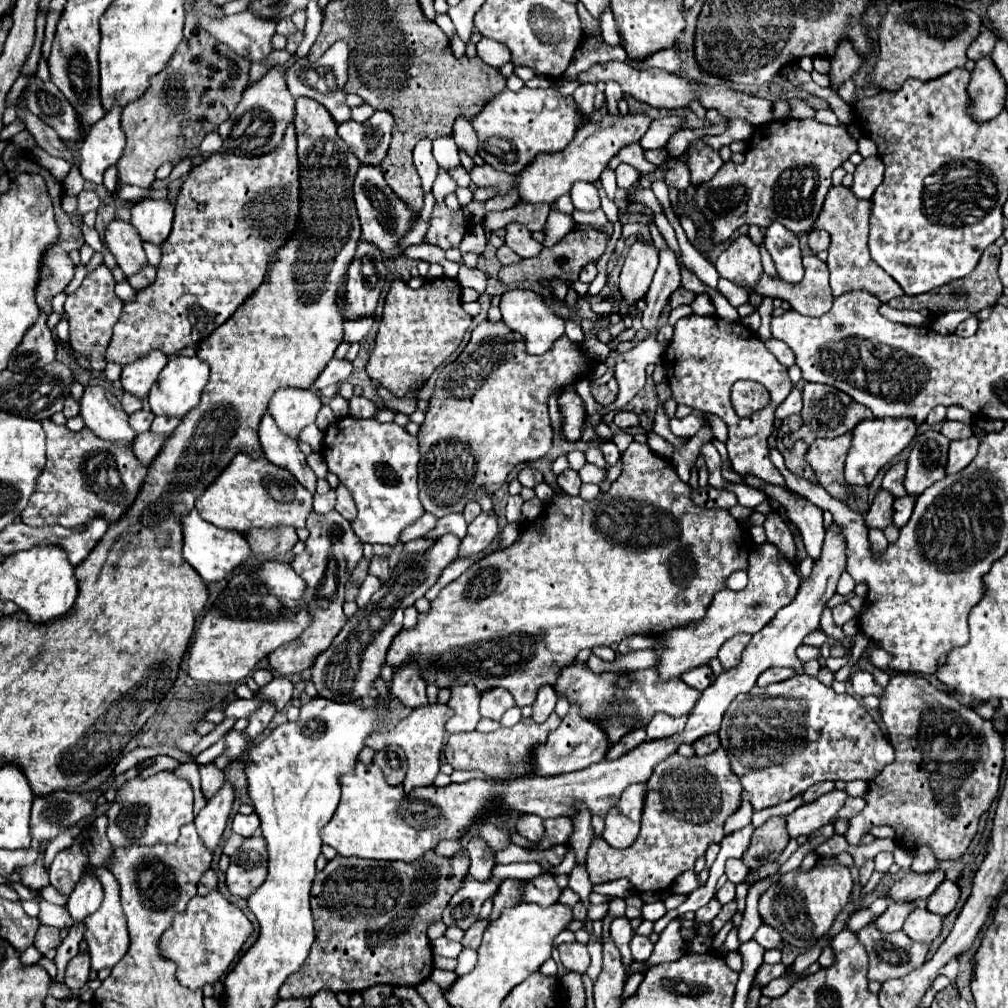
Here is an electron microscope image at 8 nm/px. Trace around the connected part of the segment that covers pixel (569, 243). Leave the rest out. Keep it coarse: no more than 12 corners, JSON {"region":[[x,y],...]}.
{"region":[[581,227],[537,257],[501,267],[499,281],[577,281],[607,235]]}

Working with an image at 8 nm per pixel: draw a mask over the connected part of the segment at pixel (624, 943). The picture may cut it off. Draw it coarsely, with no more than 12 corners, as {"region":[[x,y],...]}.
{"region":[[627,917],[613,919],[611,939],[621,951],[623,967],[633,963]]}

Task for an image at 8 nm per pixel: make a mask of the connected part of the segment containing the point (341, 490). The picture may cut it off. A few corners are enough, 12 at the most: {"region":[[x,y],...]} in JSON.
{"region":[[345,485],[335,489],[337,509],[347,521],[353,521],[357,509]]}

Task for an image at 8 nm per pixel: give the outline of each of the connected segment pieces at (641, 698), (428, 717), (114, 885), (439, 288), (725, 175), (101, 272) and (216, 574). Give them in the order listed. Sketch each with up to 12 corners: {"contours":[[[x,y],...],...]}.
{"contours":[[[579,663],[555,689],[603,725],[611,745],[645,727],[655,713],[691,713],[701,697],[655,669],[633,671],[615,689],[615,673]],[[423,705],[365,745],[403,747],[407,793],[433,785],[449,705]],[[95,873],[105,889],[85,919],[91,969],[113,969],[129,949],[119,883]],[[453,279],[393,281],[367,375],[417,393],[471,315]],[[843,125],[753,129],[747,161],[695,193],[715,243],[741,225],[815,229]],[[105,265],[65,301],[69,349],[93,371],[123,309]],[[183,517],[183,557],[205,583],[249,559],[241,533]]]}

